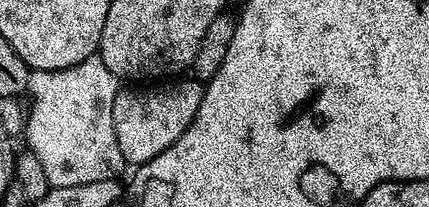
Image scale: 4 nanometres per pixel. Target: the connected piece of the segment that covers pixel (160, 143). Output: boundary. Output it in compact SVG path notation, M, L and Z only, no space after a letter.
M176 78L171 82L160 82L157 88L136 88L140 86L124 86L114 98L114 134L118 138L118 150L122 150L122 158L132 166L150 162L150 158L158 158L162 150L166 150L194 122L194 114L198 114L198 106L202 106L204 84L195 78Z

